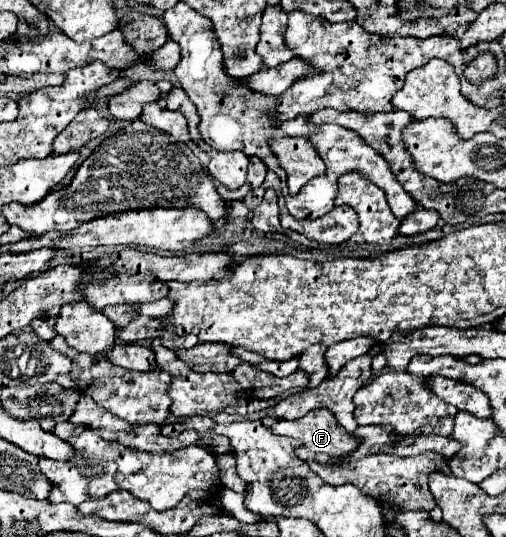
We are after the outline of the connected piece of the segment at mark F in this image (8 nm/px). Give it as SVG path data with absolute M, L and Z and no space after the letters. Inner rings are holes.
M315 408L299 420L277 420L271 426L271 432L299 440L301 444L295 448L295 454L301 460L319 460L319 464L337 464L339 456L349 454L359 444L359 440L355 440L353 434L349 434L341 424L337 424L335 416L325 408Z

